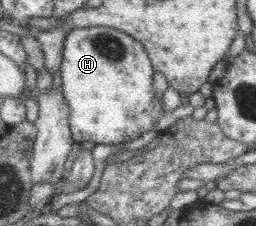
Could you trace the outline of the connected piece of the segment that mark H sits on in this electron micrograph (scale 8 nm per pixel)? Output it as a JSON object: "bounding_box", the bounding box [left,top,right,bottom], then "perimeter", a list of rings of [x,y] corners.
{"bounding_box":[60,27,164,145],"perimeter":[[[109,27],[70,29],[63,40],[60,63],[63,99],[69,107],[69,129],[75,142],[93,141],[99,145],[119,145],[133,141],[143,133],[153,130],[155,123],[164,115],[162,99],[157,98],[153,88],[152,66],[144,47],[130,35]]]}

